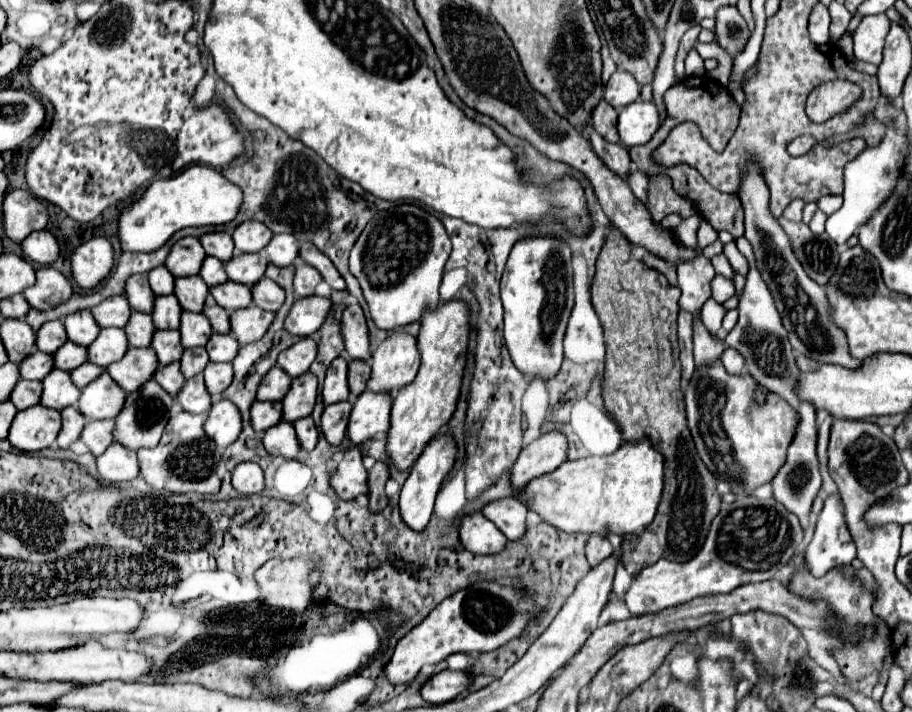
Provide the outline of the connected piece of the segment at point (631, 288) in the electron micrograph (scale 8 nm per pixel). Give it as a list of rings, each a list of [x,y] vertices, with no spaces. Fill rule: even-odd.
[[[613,228],[613,232],[605,236],[591,282],[591,304],[601,320],[607,348],[601,382],[603,400],[623,434],[623,442],[649,438],[653,448],[665,458],[665,484],[655,520],[645,530],[623,538],[621,562],[631,576],[637,576],[641,568],[661,558],[689,562],[697,556],[721,508],[717,480],[699,458],[687,426],[685,402],[681,396],[677,302],[679,288],[671,286],[661,272],[633,258],[631,242]],[[663,308],[669,310],[669,320],[659,318]]]

